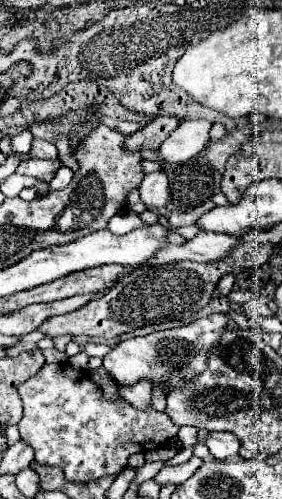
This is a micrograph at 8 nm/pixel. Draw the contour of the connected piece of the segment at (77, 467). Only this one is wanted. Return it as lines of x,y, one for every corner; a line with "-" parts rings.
45,364
35,376
19,384
17,388
23,400
23,418
19,420
21,440
35,448
35,460
45,466
59,466
69,482
91,482
107,474
119,474
129,456
135,453
157,450
177,438
179,428
165,412
157,412
153,406
139,410
127,400
107,400
103,390
91,380
87,370
75,370
69,364

